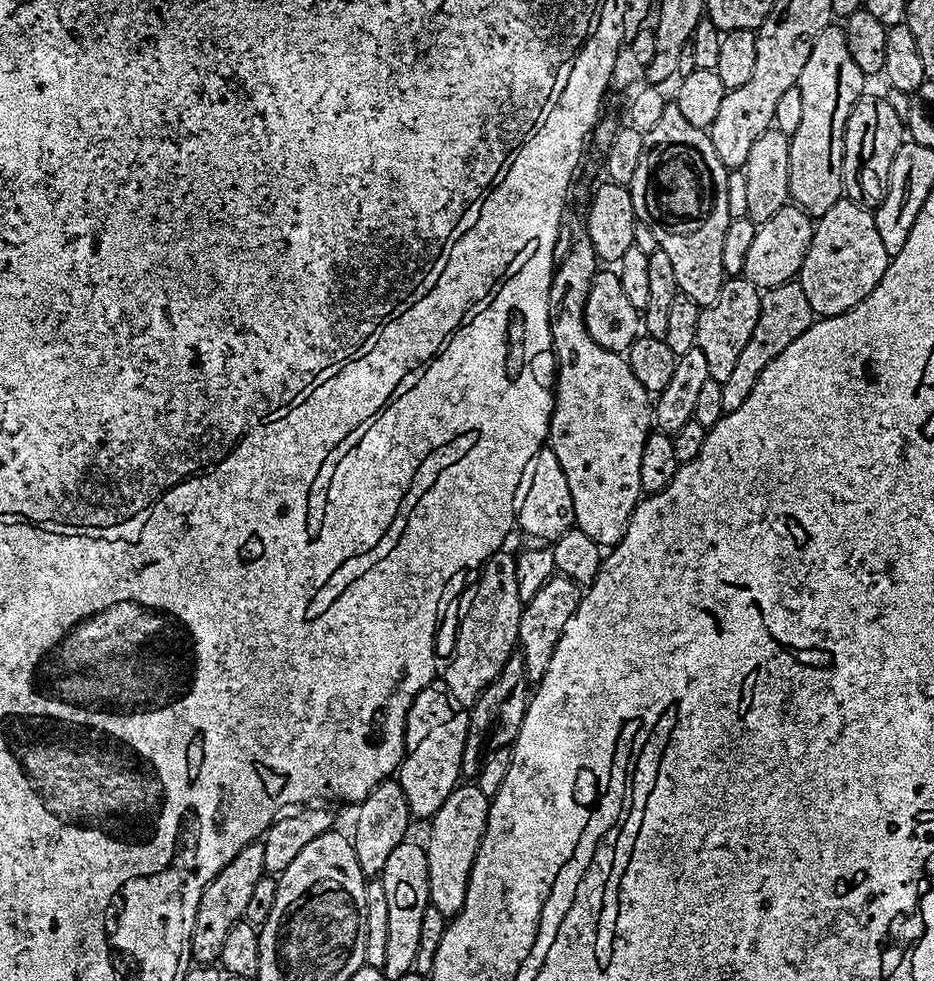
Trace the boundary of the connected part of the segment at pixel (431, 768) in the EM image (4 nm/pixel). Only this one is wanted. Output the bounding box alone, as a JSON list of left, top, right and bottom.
[398,710,468,817]

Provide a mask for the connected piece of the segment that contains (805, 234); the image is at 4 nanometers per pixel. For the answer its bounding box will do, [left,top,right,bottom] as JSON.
[743,203,813,290]

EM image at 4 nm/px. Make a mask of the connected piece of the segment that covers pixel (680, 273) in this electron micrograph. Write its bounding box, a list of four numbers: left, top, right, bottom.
[630,102,731,307]

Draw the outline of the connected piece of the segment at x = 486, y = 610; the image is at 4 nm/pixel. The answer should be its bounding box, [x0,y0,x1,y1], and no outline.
[442,550,522,706]

